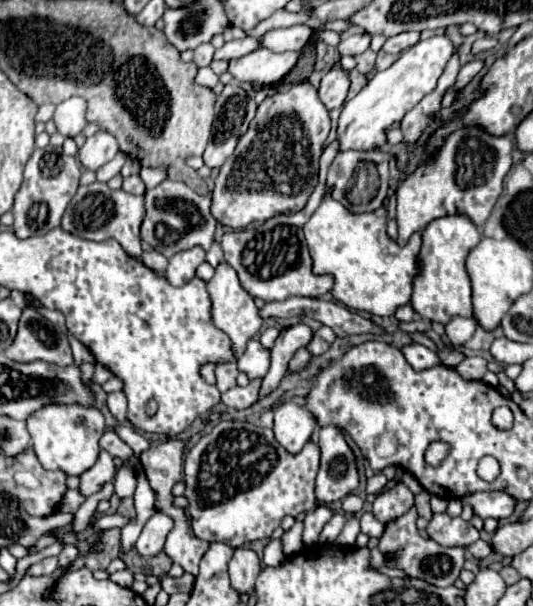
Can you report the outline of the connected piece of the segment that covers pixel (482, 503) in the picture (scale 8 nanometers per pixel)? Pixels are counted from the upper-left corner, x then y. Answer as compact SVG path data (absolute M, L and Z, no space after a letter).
M500 491L470 493L470 495L462 497L462 503L470 505L474 515L478 515L480 519L488 519L488 517L506 519L506 517L510 517L510 513L514 511L514 505L516 505L516 501L510 495L500 493Z

